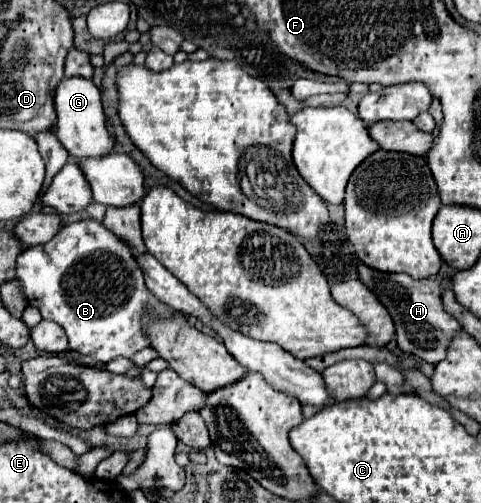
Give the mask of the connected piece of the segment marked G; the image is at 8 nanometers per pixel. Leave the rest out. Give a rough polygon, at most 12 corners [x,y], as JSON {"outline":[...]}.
{"outline":[[63,79],[55,133],[69,155],[101,157],[115,139],[93,81]]}

